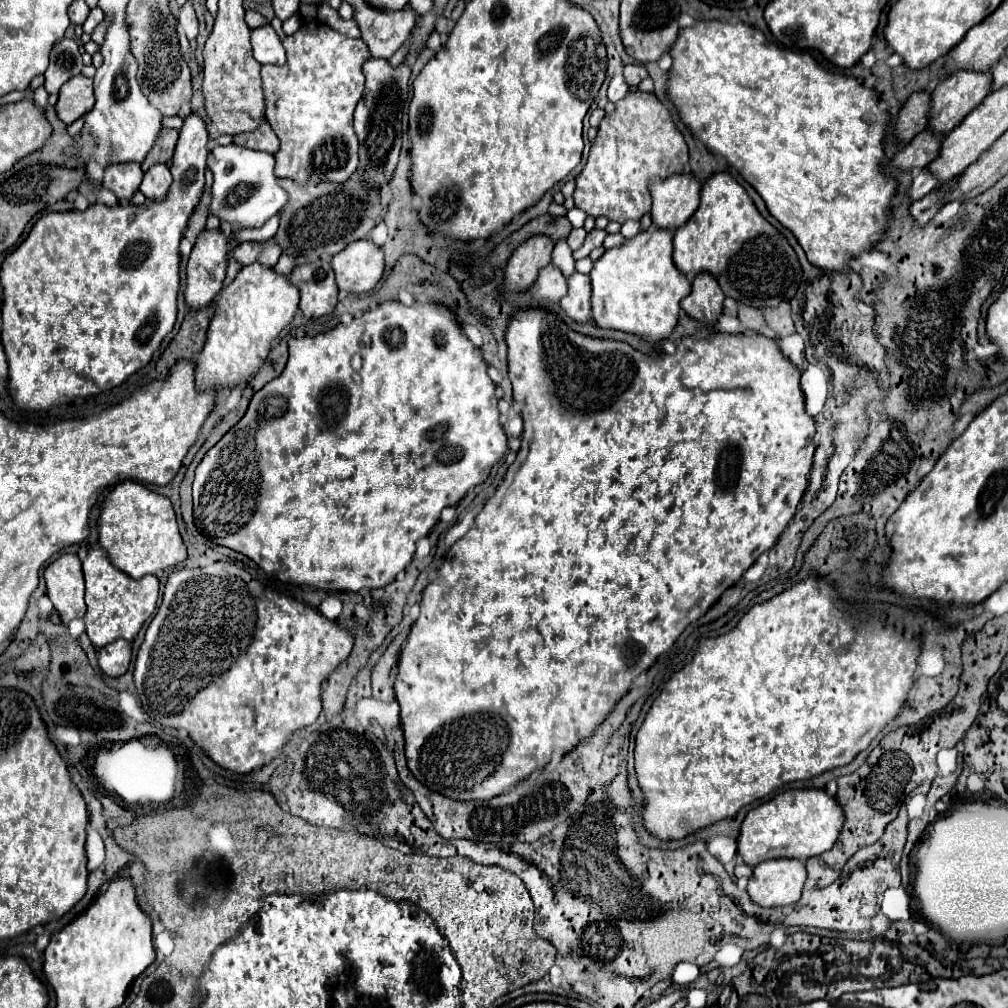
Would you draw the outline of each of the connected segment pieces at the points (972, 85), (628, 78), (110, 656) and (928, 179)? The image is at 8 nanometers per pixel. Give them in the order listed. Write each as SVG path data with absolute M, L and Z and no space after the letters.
M956 71L946 81L940 81L930 97L928 127L934 133L950 133L982 99L992 91L990 73L960 73Z
M624 65L624 81L630 85L630 87L636 87L644 77L648 77L648 71L644 69L644 65Z
M118 639L98 651L98 667L108 677L120 677L128 671L130 657L132 657L130 643L124 639Z
M922 169L922 171L912 179L912 185L910 185L910 189L908 189L908 199L910 199L910 201L922 199L924 195L928 195L932 189L938 187L936 181L938 181L938 179L936 179L930 171L924 171L924 169Z

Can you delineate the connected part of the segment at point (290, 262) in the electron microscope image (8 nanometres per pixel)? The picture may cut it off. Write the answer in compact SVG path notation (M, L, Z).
M282 255L280 261L272 267L272 271L278 273L278 275L288 275L292 271L292 267L294 267L294 259L288 257L288 255Z

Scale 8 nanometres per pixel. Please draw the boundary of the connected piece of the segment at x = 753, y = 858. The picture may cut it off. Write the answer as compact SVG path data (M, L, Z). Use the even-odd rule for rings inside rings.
M788 789L778 793L774 799L754 807L742 827L738 837L738 855L750 867L756 867L768 859L810 859L826 853L838 839L844 823L844 813L834 797L824 789Z

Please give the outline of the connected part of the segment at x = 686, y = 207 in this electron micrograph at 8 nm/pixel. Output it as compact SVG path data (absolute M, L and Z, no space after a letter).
M692 173L672 175L668 179L652 179L648 185L652 195L652 221L672 234L682 227L700 203L700 183Z

